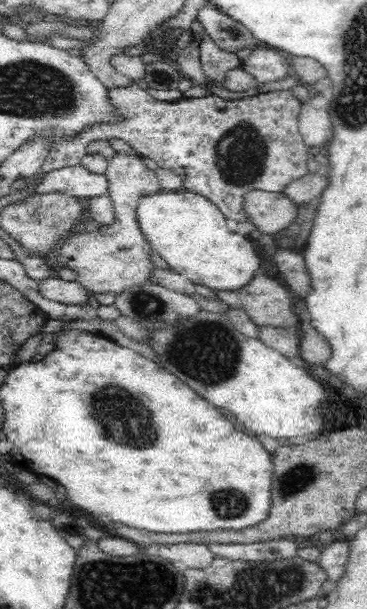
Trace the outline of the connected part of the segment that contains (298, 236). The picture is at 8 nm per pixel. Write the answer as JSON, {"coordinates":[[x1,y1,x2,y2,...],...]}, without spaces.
{"coordinates":[[319,198,311,199,308,205,296,205,293,222,289,227,272,235,272,241,276,241,278,251,286,249,286,251,294,251,294,253,304,253,318,205]]}

